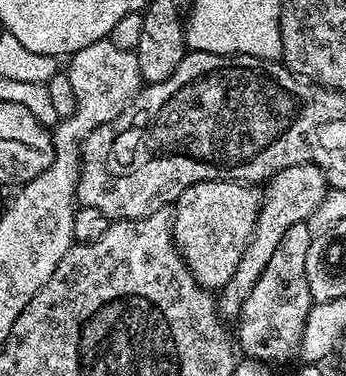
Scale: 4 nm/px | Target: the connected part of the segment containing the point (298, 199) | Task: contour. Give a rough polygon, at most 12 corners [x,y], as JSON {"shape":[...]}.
{"shape":[[312,162],[267,179],[252,239],[218,294],[239,319],[290,224],[307,222],[329,189]]}

